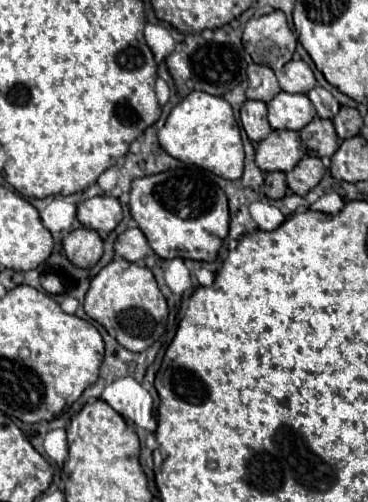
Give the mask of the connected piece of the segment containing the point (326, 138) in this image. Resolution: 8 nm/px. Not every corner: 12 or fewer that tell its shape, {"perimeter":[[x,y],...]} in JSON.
{"perimeter":[[315,117],[299,131],[305,149],[331,157],[341,143],[331,119]]}

